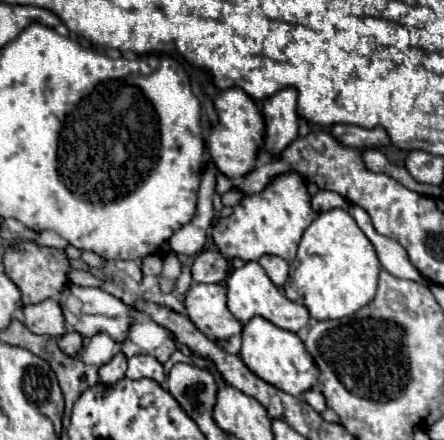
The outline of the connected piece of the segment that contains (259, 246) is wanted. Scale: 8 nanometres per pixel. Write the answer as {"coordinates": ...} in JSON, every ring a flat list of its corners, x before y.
{"coordinates":[[284,173,278,175,264,191,246,195,234,207,230,217,218,217,212,225,212,239,228,259,240,257,244,261,256,261,262,255,278,255,292,263,304,229,316,217,318,213,310,207,306,181,298,173]]}

